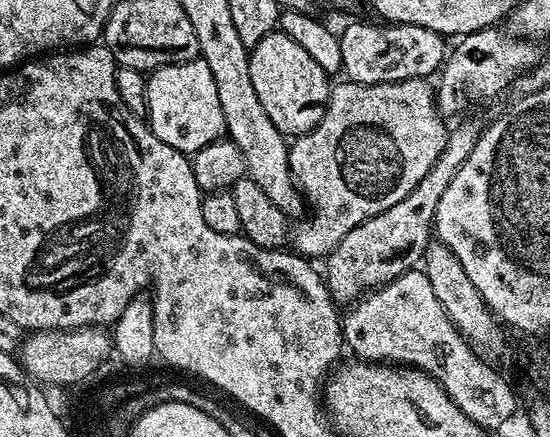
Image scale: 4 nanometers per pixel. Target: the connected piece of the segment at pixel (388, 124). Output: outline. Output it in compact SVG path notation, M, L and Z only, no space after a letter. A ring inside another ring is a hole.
M407 79L382 85L340 81L337 87L335 84L329 90L322 121L318 121L316 128L308 134L299 136L288 149L288 164L292 166L296 185L310 211L312 207L312 219L291 232L290 243L295 254L327 257L355 226L402 201L438 161L450 131L448 127L444 128L445 120L436 106L436 93L430 84L428 79Z

